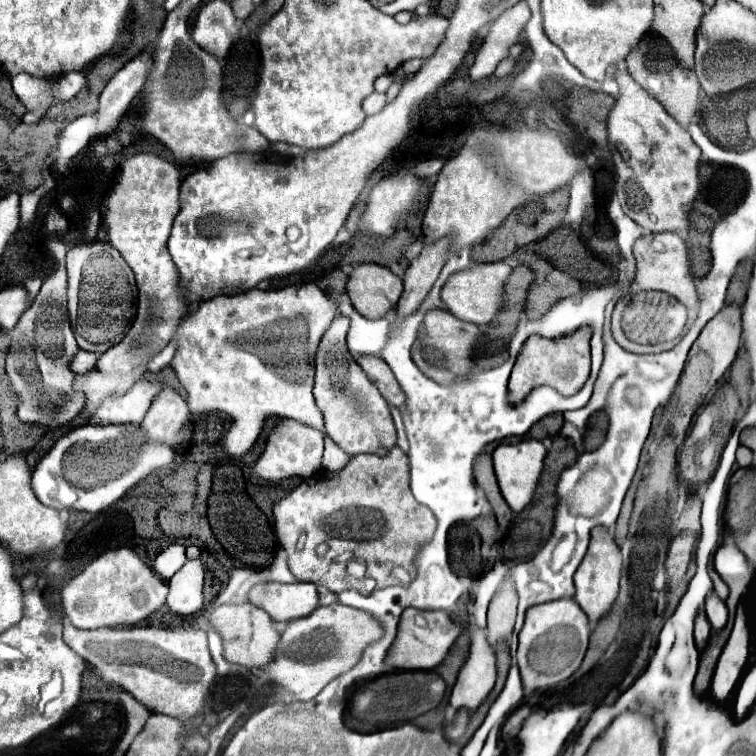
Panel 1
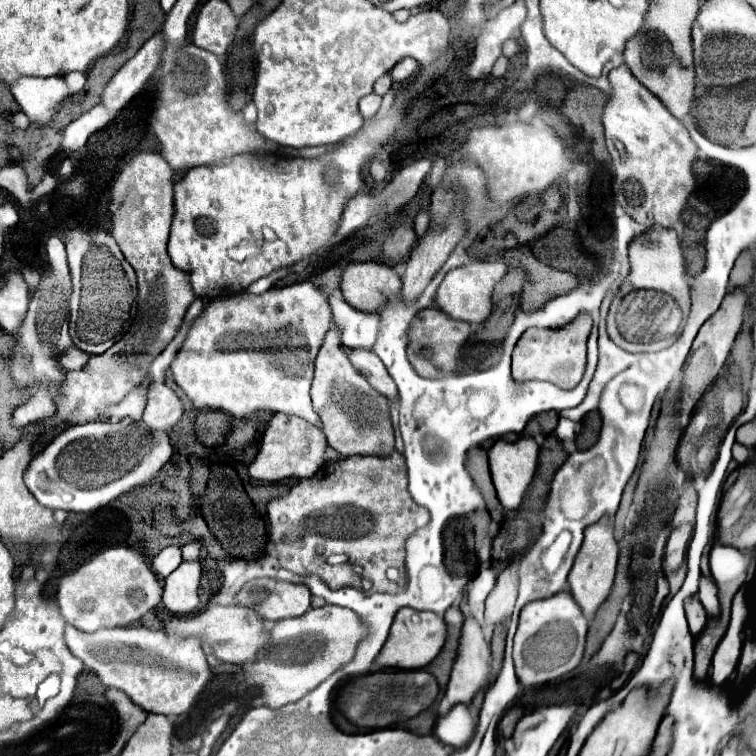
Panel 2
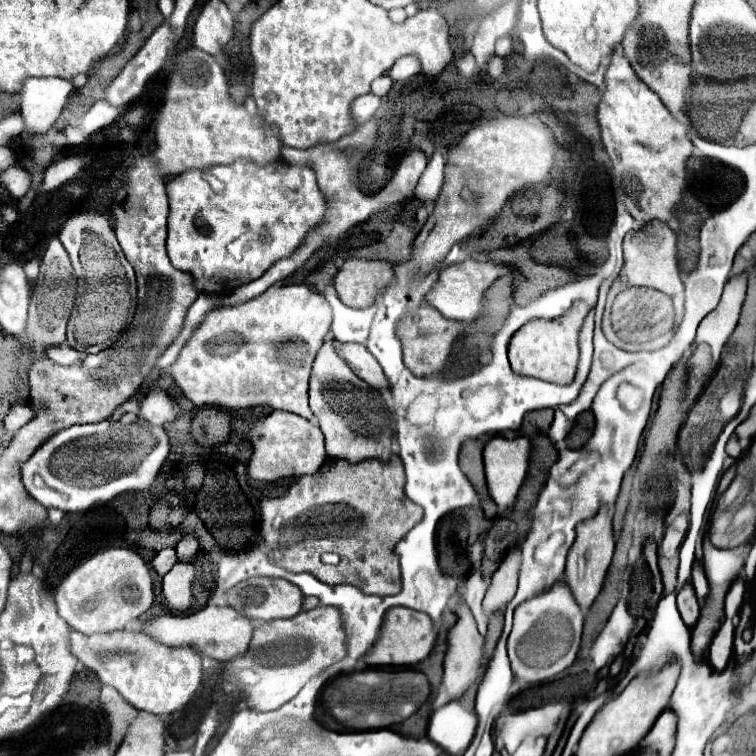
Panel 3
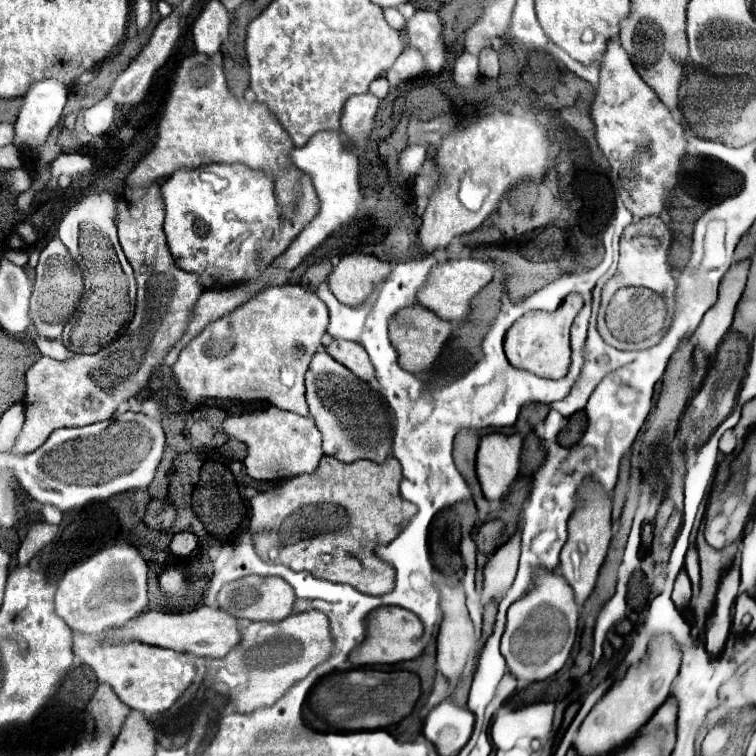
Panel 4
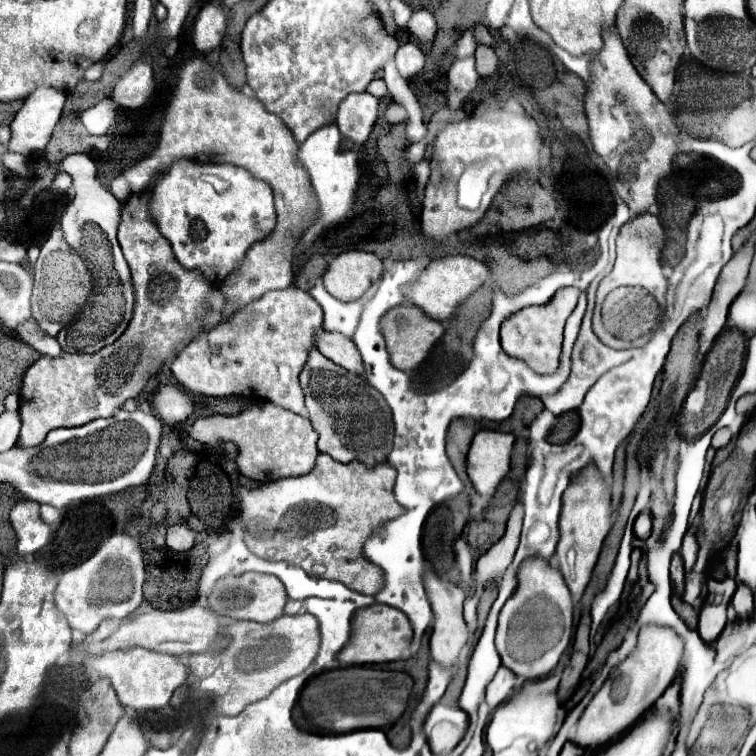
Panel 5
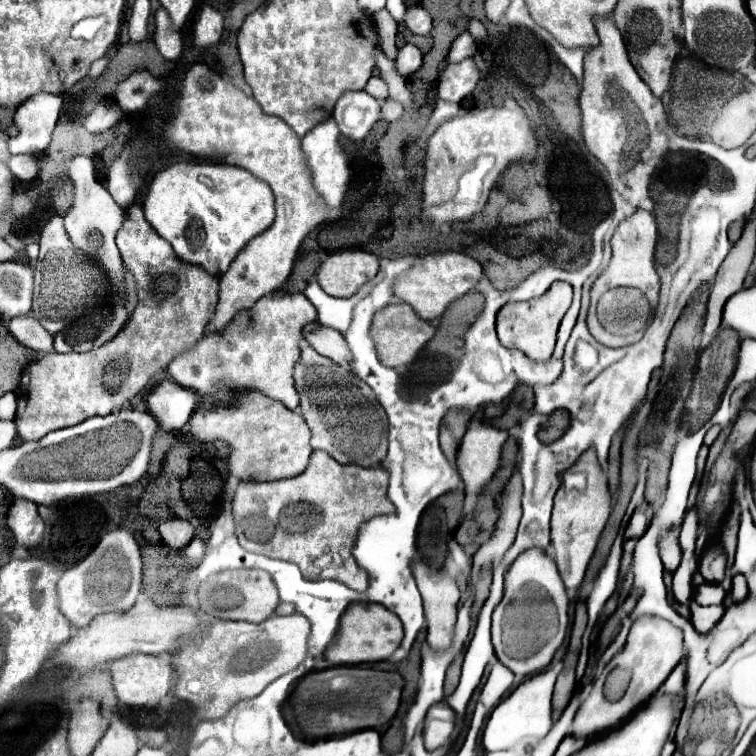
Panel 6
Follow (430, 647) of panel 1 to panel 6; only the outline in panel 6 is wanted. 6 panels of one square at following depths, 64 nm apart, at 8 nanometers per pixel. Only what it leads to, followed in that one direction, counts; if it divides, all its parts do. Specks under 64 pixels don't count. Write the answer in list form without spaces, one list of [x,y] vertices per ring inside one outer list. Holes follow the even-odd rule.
[[[352,602],[342,614],[338,634],[336,634],[334,642],[324,650],[324,658],[332,666],[380,662],[380,660],[386,660],[398,648],[400,640],[402,640],[400,620],[396,620],[396,616],[392,616],[392,612],[382,608],[380,604]]]

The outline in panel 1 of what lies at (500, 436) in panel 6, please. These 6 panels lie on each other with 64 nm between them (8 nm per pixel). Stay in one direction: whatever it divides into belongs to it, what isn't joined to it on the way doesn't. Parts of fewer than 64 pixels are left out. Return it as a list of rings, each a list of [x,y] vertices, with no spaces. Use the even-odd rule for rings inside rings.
[[[526,438],[520,444],[500,444],[492,452],[496,480],[498,480],[502,498],[506,500],[506,504],[510,506],[512,512],[522,512],[528,506],[528,502],[532,500],[534,488],[538,484],[538,478],[540,478],[540,472],[544,466],[544,456],[546,456],[546,446],[534,438]]]

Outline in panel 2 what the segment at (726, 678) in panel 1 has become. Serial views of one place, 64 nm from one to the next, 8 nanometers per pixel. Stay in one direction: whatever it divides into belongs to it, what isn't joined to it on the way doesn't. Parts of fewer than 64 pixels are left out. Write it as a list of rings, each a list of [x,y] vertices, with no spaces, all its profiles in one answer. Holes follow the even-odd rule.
[[[736,596],[732,600],[732,616],[730,616],[730,624],[726,630],[726,636],[718,642],[716,652],[712,656],[712,674],[710,680],[714,684],[726,684],[732,676],[732,672],[736,670],[738,658],[740,658],[740,648],[742,648],[742,628],[746,622],[746,600],[744,596]]]

